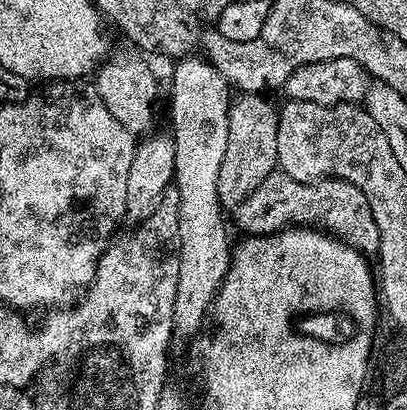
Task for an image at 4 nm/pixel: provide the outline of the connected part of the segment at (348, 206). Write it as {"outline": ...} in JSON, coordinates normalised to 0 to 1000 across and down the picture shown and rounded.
{"outline":[[[668,420],[656,434],[631,449],[631,459],[600,493],[575,505],[577,541],[607,576],[654,576],[683,571],[690,561],[710,561],[717,551],[762,551],[791,561],[818,580],[835,580],[872,610],[904,624],[931,617],[931,568],[926,537],[916,537],[916,517],[907,507],[907,488],[897,488],[892,471],[867,449],[835,434],[789,434],[779,444],[732,444],[693,420]]]}

